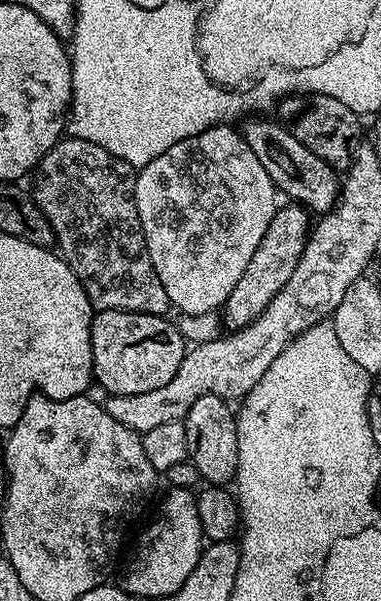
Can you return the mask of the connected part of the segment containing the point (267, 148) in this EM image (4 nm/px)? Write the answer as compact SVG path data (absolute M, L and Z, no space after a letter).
M249 120L243 127L243 135L255 158L263 162L263 170L267 170L282 197L289 196L285 198L304 206L313 214L331 212L337 207L342 186L338 169L323 162L319 154L311 154L311 150L296 140L286 125L284 128L273 120Z

